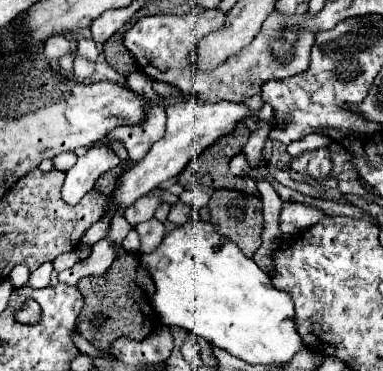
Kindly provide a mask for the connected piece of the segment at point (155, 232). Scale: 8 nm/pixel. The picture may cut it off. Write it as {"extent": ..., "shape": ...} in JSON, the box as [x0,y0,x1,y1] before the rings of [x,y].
{"extent":[135,218,165,254],"shape":[[[157,218],[141,222],[135,228],[137,228],[139,236],[141,236],[141,250],[139,252],[143,252],[143,254],[151,254],[153,250],[157,250],[157,246],[165,238],[165,226]]]}

